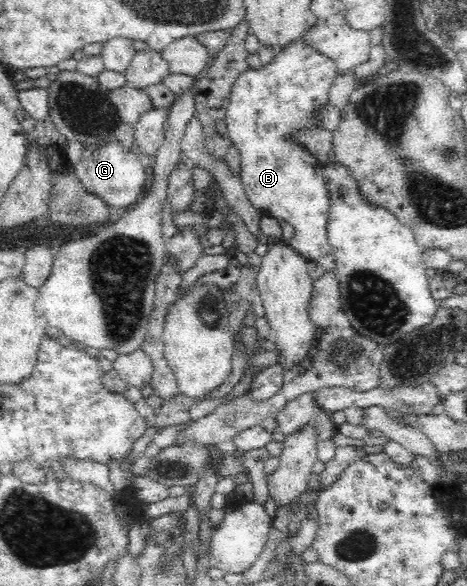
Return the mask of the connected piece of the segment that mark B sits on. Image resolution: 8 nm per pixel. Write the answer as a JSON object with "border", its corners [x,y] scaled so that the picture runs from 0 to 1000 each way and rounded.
{"border":[[[638,67],[591,89],[591,96],[570,113],[531,114],[510,130],[497,148],[484,191],[488,229],[497,246],[505,247],[514,259],[512,299],[535,346],[552,362],[621,382],[632,392],[617,416],[649,440],[672,447],[711,430],[702,415],[707,333],[692,302],[692,280],[672,270],[653,249],[617,232],[638,220],[690,220],[675,212],[675,198],[683,184],[704,174],[702,157],[719,130],[722,113],[715,104],[668,82],[649,67]]]}

